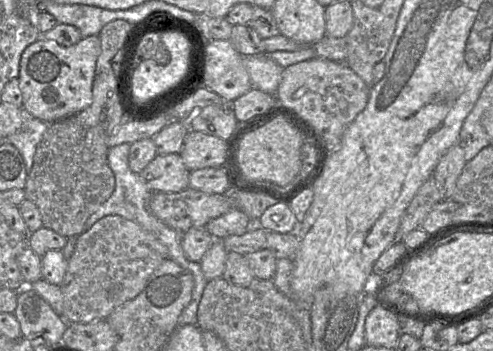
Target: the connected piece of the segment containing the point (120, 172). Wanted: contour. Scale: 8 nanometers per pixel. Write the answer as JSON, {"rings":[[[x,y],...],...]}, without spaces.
{"rings":[[[122,143],[120,145],[109,148],[107,161],[115,176],[115,188],[111,196],[104,203],[102,203],[98,207],[98,209],[87,219],[85,223],[85,230],[91,228],[99,219],[103,218],[104,216],[119,215],[123,218],[137,223],[143,229],[150,232],[157,239],[159,239],[167,247],[168,257],[182,267],[188,269],[194,277],[194,287],[192,290],[191,300],[180,314],[178,318],[178,326],[183,326],[187,324],[196,325],[198,305],[201,300],[204,288],[209,280],[207,280],[207,278],[203,274],[200,262],[191,261],[185,256],[181,244],[182,233],[164,224],[150,211],[149,199],[153,192],[160,191],[151,191],[144,179],[141,177],[140,173],[135,173],[130,169],[129,151],[130,144],[128,143]]]}

